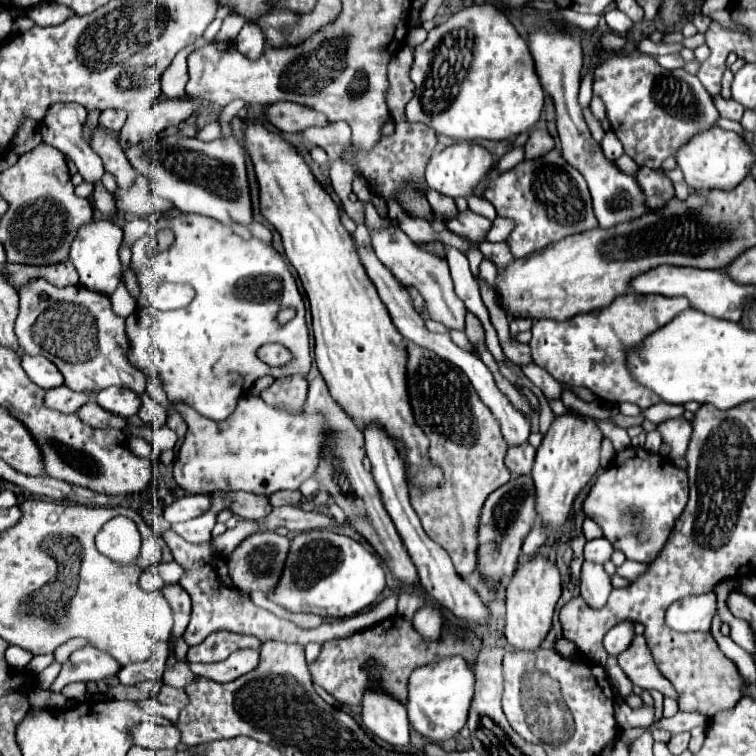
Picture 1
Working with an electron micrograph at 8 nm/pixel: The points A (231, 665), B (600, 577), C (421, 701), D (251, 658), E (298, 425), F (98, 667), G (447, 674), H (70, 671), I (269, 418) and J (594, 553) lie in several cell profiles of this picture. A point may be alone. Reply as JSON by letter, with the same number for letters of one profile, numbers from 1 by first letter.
{"A":1,"B":2,"C":3,"D":1,"E":4,"F":5,"G":3,"H":5,"I":4,"J":6}

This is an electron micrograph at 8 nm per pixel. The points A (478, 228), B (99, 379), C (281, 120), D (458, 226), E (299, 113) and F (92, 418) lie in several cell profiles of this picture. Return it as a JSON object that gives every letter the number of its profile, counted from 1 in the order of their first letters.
{"A":1,"B":2,"C":3,"D":1,"E":3,"F":4}

